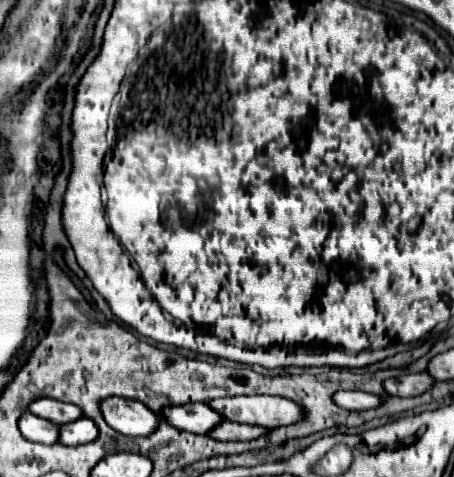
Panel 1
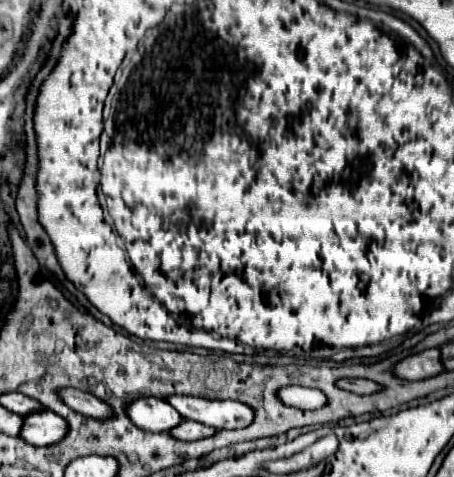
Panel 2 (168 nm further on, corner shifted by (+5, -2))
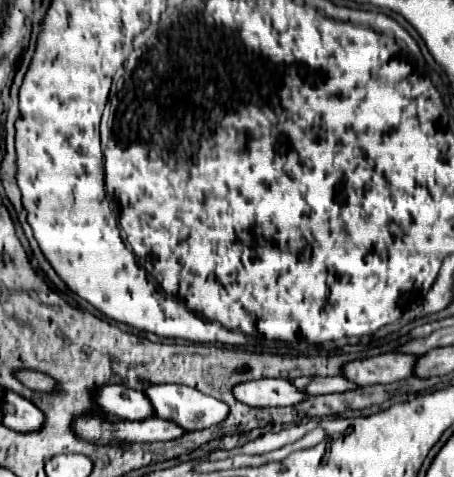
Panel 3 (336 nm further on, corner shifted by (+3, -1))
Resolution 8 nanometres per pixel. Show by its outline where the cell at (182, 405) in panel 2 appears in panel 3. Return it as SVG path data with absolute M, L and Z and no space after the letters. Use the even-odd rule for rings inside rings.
M154 384L154 386L146 388L144 394L152 402L154 414L158 418L176 422L180 428L184 428L188 432L216 426L218 422L222 422L228 416L228 406L224 402L216 400L214 396L206 396L206 394L198 392L196 388L188 388L188 386L180 386L180 384Z

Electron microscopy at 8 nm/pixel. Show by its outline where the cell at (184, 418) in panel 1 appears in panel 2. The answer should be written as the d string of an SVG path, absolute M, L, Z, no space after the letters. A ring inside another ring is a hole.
M156 397L136 399L128 407L128 415L134 425L152 433L168 433L184 421L182 415L178 415L178 411L170 407L170 403L164 403L164 399Z

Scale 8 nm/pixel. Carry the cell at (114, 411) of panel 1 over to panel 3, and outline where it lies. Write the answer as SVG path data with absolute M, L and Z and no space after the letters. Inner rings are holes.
M18 370L18 372L16 372L16 378L18 378L24 386L28 386L28 388L32 388L32 390L52 392L52 388L54 388L54 380L48 378L46 374L42 374L42 372L38 372L38 370Z

